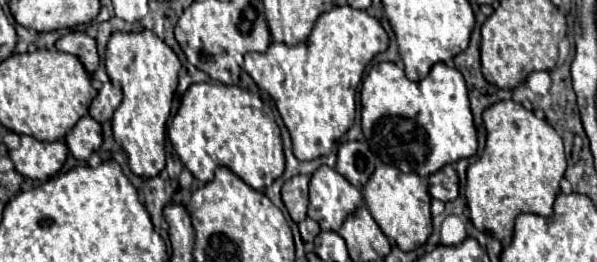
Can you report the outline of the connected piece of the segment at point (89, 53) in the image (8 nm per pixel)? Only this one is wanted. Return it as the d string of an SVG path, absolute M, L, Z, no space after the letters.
M75 30L75 32L69 32L69 34L61 36L55 42L55 48L61 50L61 52L77 56L83 62L83 66L89 74L93 74L97 70L97 64L99 64L97 46L95 46L95 40L91 36L87 36L85 32Z

